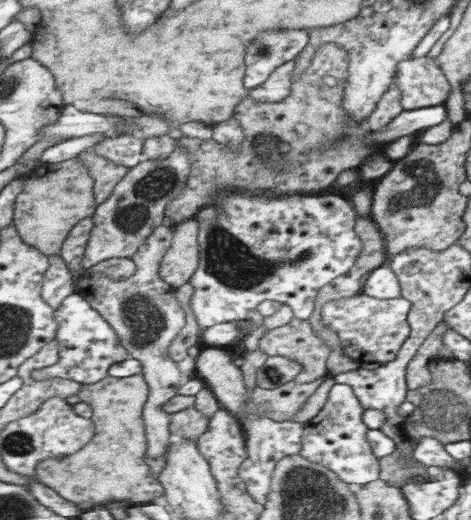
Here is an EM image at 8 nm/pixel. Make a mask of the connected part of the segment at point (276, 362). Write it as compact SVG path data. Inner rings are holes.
M270 356L264 366L256 372L258 388L278 388L292 382L302 372L302 364L284 356Z

